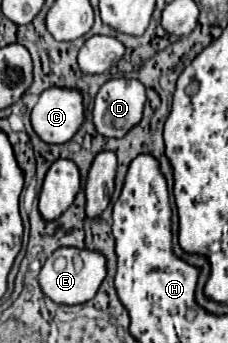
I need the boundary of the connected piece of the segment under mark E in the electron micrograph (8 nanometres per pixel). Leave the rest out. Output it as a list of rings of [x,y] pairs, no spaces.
[[[57,248],[39,272],[39,284],[45,296],[59,304],[83,304],[91,300],[107,276],[107,258],[101,252],[79,248]]]

